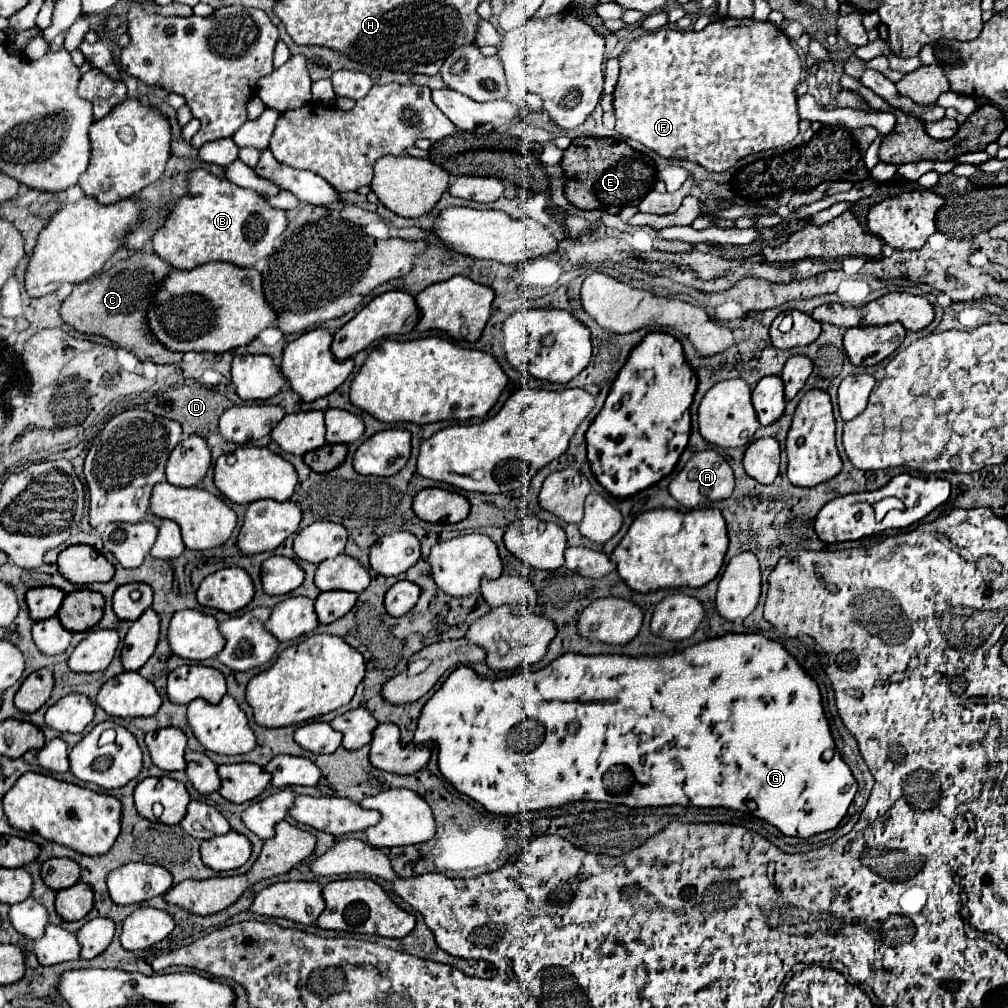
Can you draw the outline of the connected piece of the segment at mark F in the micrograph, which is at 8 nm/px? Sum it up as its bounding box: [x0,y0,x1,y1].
[614,19,800,171]

